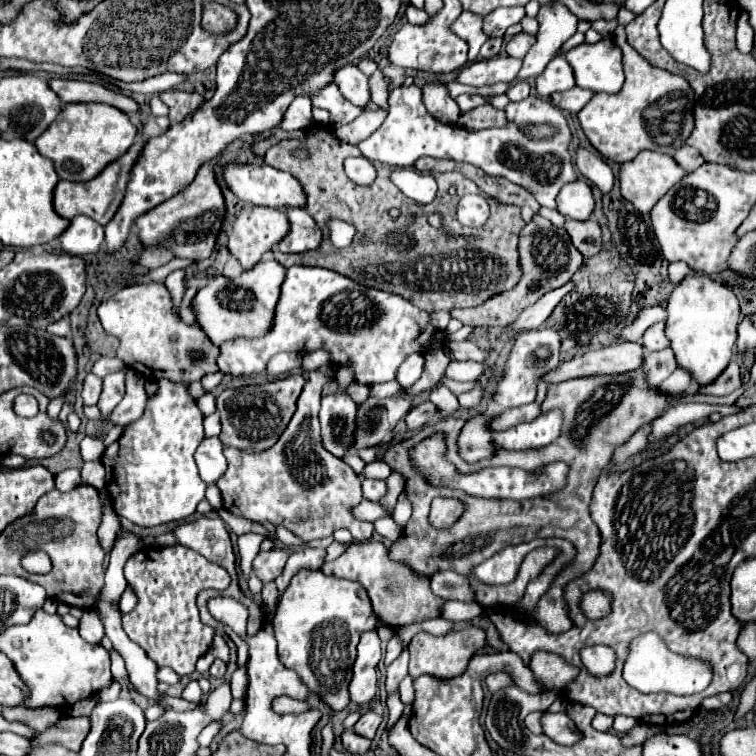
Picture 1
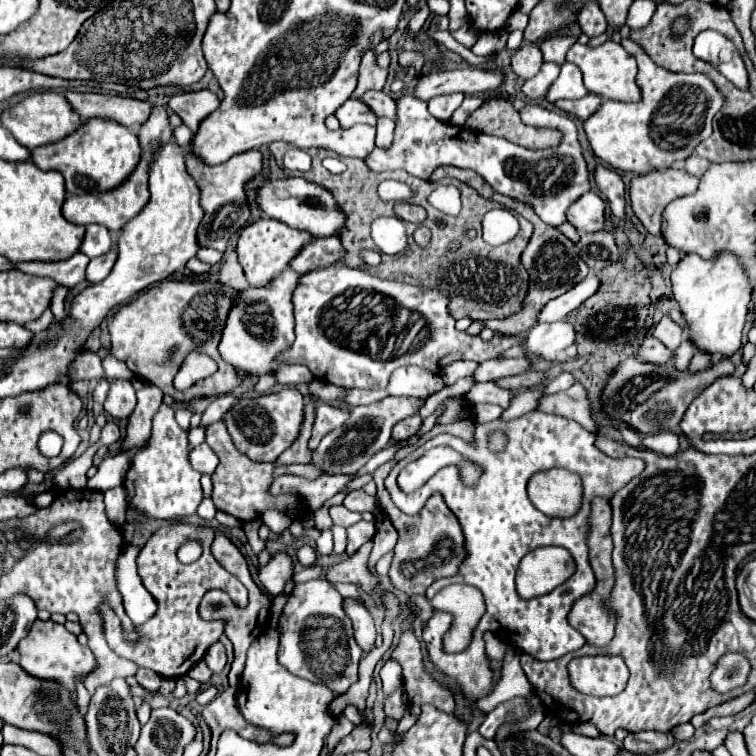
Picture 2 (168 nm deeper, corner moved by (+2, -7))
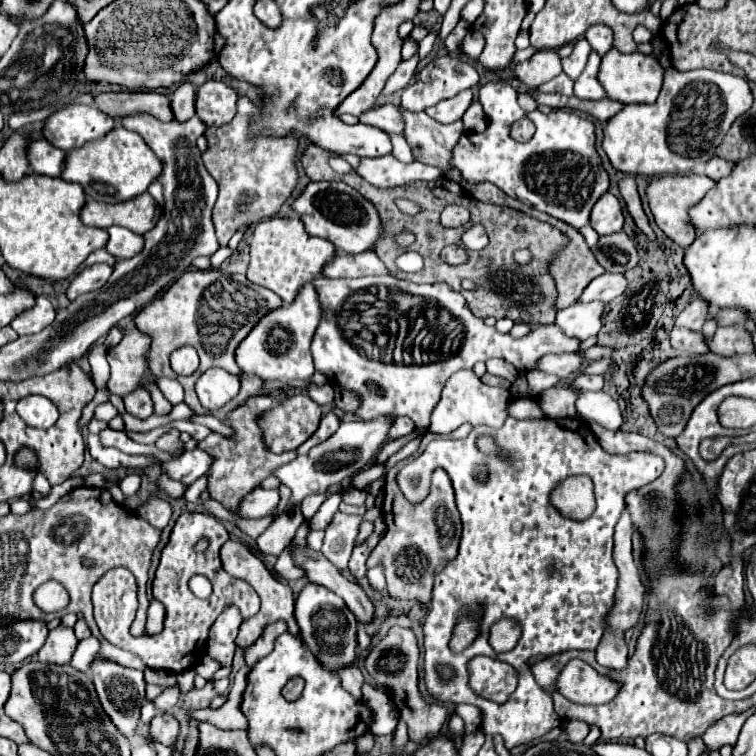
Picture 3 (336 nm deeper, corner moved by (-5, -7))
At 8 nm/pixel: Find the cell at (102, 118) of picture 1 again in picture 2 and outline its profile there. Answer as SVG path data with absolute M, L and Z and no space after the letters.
M89 119L79 131L75 131L75 135L71 135L71 139L35 149L33 163L43 171L59 171L65 177L65 185L71 195L95 195L123 185L135 171L139 159L141 147L135 133L127 127L119 127L119 123L111 123L109 119Z

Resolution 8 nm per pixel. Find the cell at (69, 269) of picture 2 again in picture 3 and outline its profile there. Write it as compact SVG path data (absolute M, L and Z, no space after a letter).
M98 249L98 251L94 251L94 253L88 255L88 259L82 263L80 271L86 269L88 265L94 265L94 263L108 263L108 265L114 265L114 261L116 261L116 259L114 259L112 255L108 255L104 249Z

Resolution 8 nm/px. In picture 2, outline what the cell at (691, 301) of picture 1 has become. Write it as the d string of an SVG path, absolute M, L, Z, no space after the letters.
M721 251L711 259L703 259L695 253L683 255L671 273L671 283L673 297L689 323L689 337L697 349L731 357L741 347L741 331L747 321L753 293L751 281L739 259L729 251Z

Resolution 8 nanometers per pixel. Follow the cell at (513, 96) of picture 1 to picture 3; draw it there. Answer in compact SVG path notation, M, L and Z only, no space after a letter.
M562 73L562 75L554 77L552 81L544 83L542 87L538 87L538 91L542 91L542 93L560 93L560 95L572 95L572 85L574 85L574 81L572 81L572 79L570 79L566 73Z

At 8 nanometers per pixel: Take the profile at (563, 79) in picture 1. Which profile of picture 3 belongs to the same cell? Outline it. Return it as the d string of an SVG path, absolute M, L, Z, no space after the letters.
M590 51L590 57L588 57L588 63L586 63L586 69L582 71L582 75L574 81L574 95L578 99L602 99L606 97L602 85L598 83L596 79L596 73L598 73L598 67L600 67L600 55L596 51Z

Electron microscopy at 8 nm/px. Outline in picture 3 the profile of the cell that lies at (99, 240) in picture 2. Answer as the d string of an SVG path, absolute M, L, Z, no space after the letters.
M108 227L108 235L110 235L110 239L106 243L106 251L116 259L118 257L132 257L144 245L142 235L136 235L124 227Z

